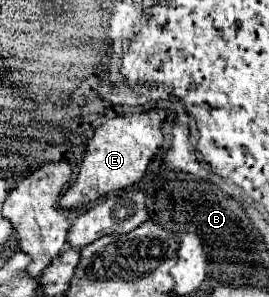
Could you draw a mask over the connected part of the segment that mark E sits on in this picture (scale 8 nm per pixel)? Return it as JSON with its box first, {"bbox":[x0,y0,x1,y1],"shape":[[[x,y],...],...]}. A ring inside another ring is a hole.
{"bbox":[59,110,167,210],"shape":[[[149,110],[141,114],[119,116],[101,124],[87,144],[77,180],[65,190],[65,194],[59,200],[59,206],[65,210],[81,208],[83,204],[85,206],[93,204],[105,194],[129,188],[135,182],[139,182],[147,170],[147,164],[151,162],[151,158],[159,152],[163,144],[161,126],[165,116],[167,116],[165,110]]]}

